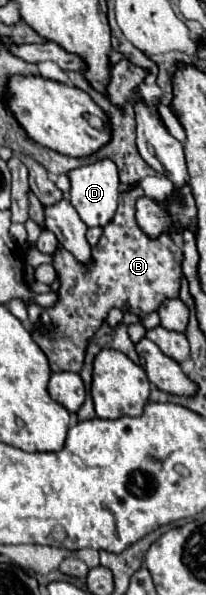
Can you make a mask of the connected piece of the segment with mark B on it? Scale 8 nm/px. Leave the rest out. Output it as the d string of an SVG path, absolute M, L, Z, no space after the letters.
M141 183L119 193L119 209L111 225L103 229L97 245L92 247L93 261L89 265L79 263L61 245L55 251L53 267L61 281L59 301L55 307L41 313L41 321L55 323L55 329L49 335L33 331L35 343L47 355L53 373L81 371L87 343L113 307L131 311L143 319L147 313L157 311L165 299L175 299L179 295L179 281L183 275L181 243L177 235L173 237L171 233L161 233L157 239L151 239L147 233L143 233L135 219L135 203L139 197L143 197Z

